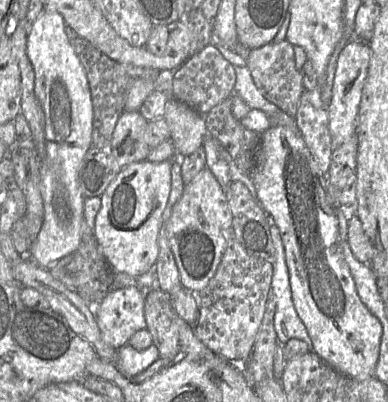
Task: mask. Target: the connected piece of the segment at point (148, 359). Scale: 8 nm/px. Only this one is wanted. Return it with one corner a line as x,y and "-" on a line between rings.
127,343
117,349
115,365
124,376
133,378
152,365
159,357
158,349
154,344
144,350
136,350

